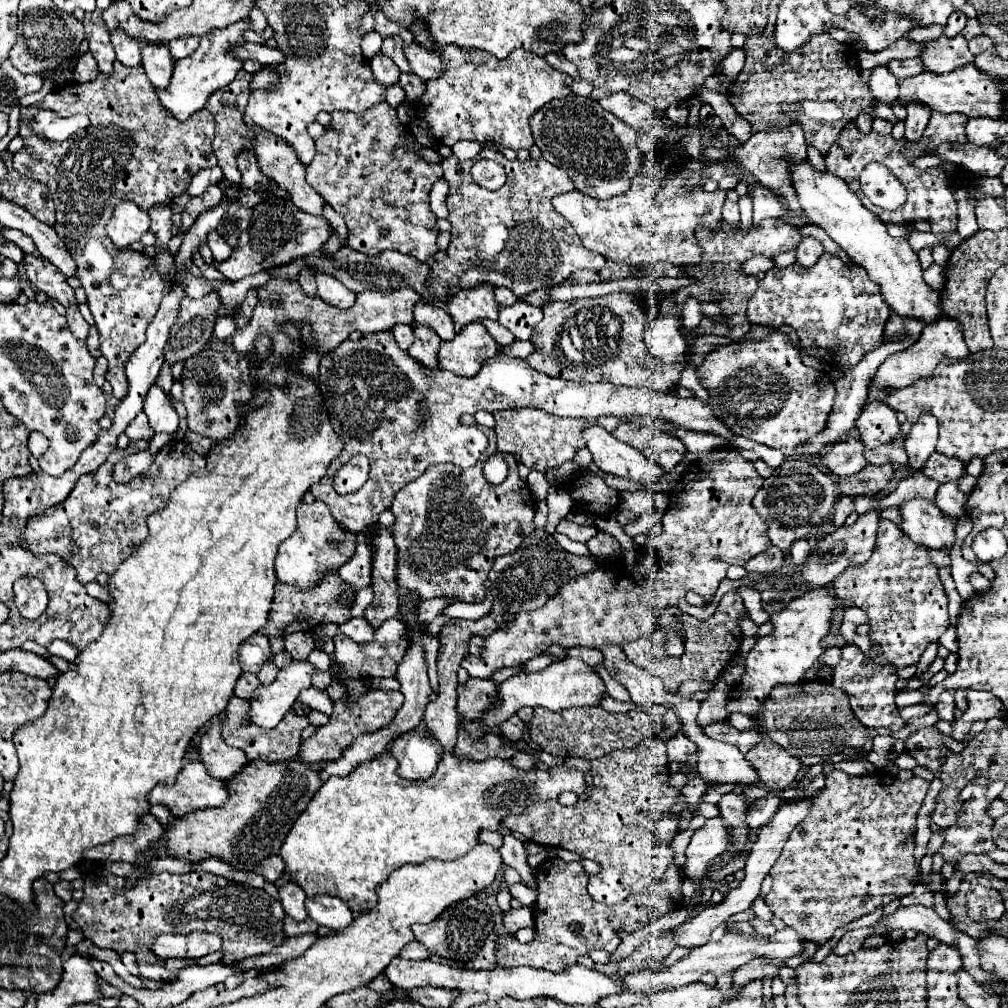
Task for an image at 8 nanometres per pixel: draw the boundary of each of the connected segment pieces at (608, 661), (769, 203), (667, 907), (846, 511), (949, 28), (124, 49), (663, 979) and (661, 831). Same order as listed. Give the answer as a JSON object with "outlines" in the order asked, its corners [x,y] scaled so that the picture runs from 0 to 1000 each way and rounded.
{"outlines":[[[[601,640],[601,644],[597,648],[599,648],[601,664],[605,666],[605,670],[611,676],[615,676],[623,684],[623,688],[631,699],[635,699],[635,701],[649,699],[649,697],[665,699],[667,689],[659,686],[655,672],[627,660],[621,654],[619,646],[611,640]]],[[[756,184],[746,186],[746,199],[748,199],[748,223],[752,223],[762,215],[780,213],[780,205],[772,199],[772,195],[764,188]]],[[[546,852],[540,854],[530,864],[530,868],[534,874],[534,894],[530,898],[532,930],[522,938],[514,936],[508,927],[500,929],[500,932],[492,932],[492,953],[498,959],[524,957],[554,965],[569,957],[575,947],[585,947],[591,941],[601,941],[607,945],[617,934],[615,926],[629,926],[645,914],[675,902],[679,892],[675,886],[679,870],[671,856],[665,858],[661,872],[639,882],[637,886],[629,886],[613,898],[589,896],[589,892],[581,884],[583,866],[573,854],[562,856],[556,852]]],[[[835,491],[835,493],[831,495],[831,501],[829,501],[827,509],[825,509],[827,521],[829,521],[829,523],[835,523],[837,517],[839,517],[839,513],[841,513],[845,507],[847,507],[847,493],[845,493],[845,491]]],[[[946,11],[937,27],[937,33],[952,33],[952,29],[956,29],[958,21],[960,21],[960,17],[954,11]]],[[[111,33],[111,45],[119,63],[127,66],[137,66],[139,51],[147,45],[147,41],[137,41],[137,37],[125,37],[123,33]]],[[[780,920],[776,924],[772,924],[766,930],[754,930],[754,928],[736,928],[736,926],[720,926],[714,934],[702,934],[700,938],[688,941],[685,947],[681,947],[679,951],[675,951],[671,957],[667,959],[659,959],[653,963],[635,963],[635,965],[623,965],[619,969],[619,979],[621,983],[651,983],[651,981],[669,981],[675,977],[683,977],[688,973],[694,973],[694,967],[698,963],[708,965],[710,969],[714,969],[720,963],[728,963],[736,957],[740,957],[744,951],[748,949],[766,949],[766,951],[782,951],[786,947],[792,947],[796,943],[796,936],[800,932],[792,926],[788,926],[788,922]]],[[[659,811],[659,813],[655,813],[655,814],[651,816],[651,830],[653,830],[653,834],[657,834],[657,836],[667,836],[667,832],[669,832],[673,826],[675,826],[675,822],[673,822],[671,814],[667,814],[665,811]]]]}

